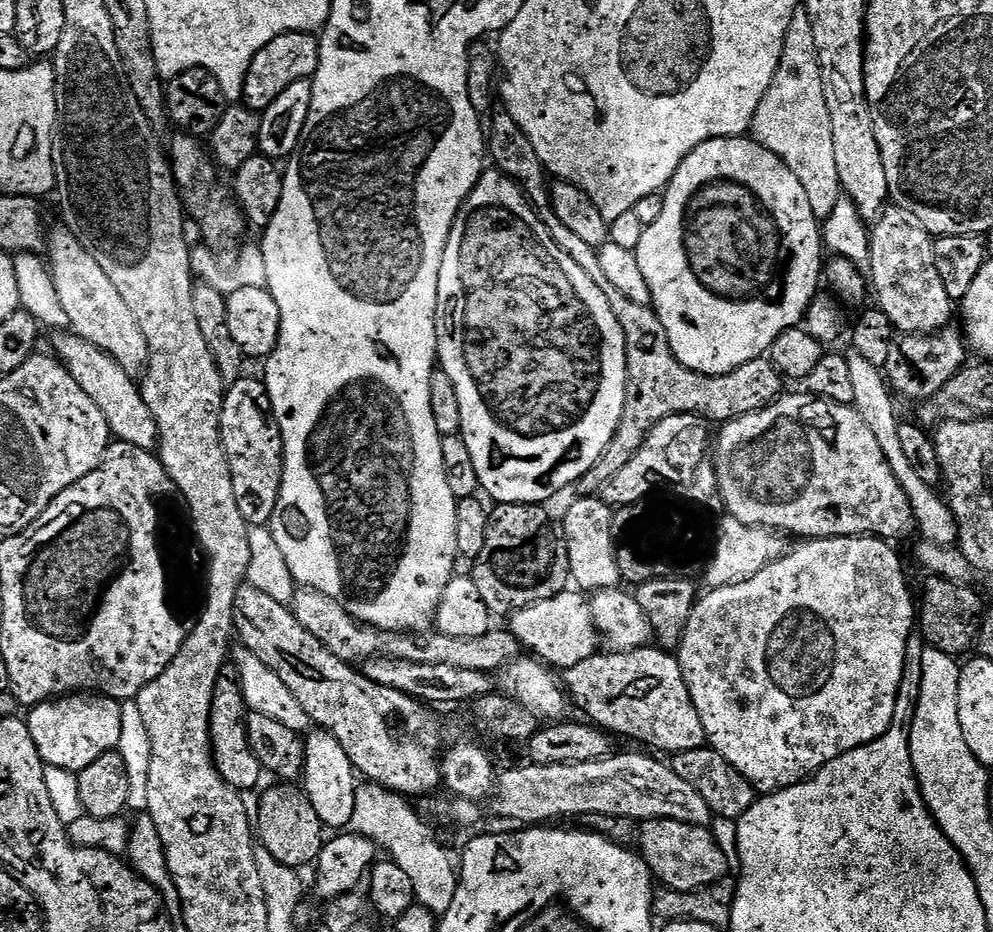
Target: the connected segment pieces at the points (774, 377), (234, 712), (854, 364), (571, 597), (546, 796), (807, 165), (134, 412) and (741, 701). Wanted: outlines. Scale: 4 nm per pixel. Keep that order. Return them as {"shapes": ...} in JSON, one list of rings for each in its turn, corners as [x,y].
{"shapes":[[[[503,110],[497,111],[492,118],[492,132],[490,128],[486,136],[486,152],[491,163],[492,160],[496,163],[493,164],[495,171],[500,172],[503,176],[515,182],[519,188],[524,189],[524,195],[528,197],[528,203],[540,215],[540,220],[546,226],[546,230],[550,230],[550,238],[554,238],[554,242],[558,242],[560,249],[566,254],[570,254],[570,258],[574,258],[574,262],[578,262],[578,266],[582,266],[582,270],[586,270],[586,274],[590,274],[590,282],[594,282],[594,286],[598,286],[598,290],[602,290],[602,294],[606,294],[606,302],[610,302],[610,310],[614,310],[614,318],[618,318],[618,322],[622,326],[622,334],[626,334],[626,370],[628,371],[628,377],[626,378],[626,402],[622,410],[622,422],[618,422],[618,430],[614,430],[614,438],[610,438],[610,446],[606,446],[606,450],[602,450],[602,458],[598,458],[598,462],[594,462],[594,466],[590,466],[590,470],[586,470],[586,474],[582,474],[582,478],[576,481],[574,492],[577,497],[595,497],[599,494],[606,486],[606,482],[610,482],[610,478],[614,478],[614,474],[618,474],[618,470],[622,470],[622,466],[626,466],[626,462],[630,462],[630,458],[634,458],[634,454],[638,454],[638,450],[646,442],[652,427],[658,422],[662,422],[667,416],[680,413],[696,413],[696,415],[703,416],[709,422],[715,422],[715,420],[727,422],[739,416],[750,414],[759,408],[766,408],[775,400],[780,399],[785,391],[786,381],[780,375],[778,369],[772,365],[771,359],[751,360],[746,362],[746,366],[738,366],[738,370],[730,370],[730,374],[725,376],[698,374],[694,370],[682,366],[682,362],[678,362],[678,358],[674,358],[674,350],[670,350],[666,330],[660,319],[656,317],[656,309],[651,306],[639,305],[632,302],[630,298],[626,298],[604,275],[597,248],[582,242],[582,238],[577,238],[558,219],[558,214],[554,214],[549,173],[538,158],[538,154],[534,154],[534,146],[530,146],[530,138],[526,138],[526,134],[520,129],[518,122],[514,122],[514,118],[510,118],[510,114]]],[[[222,674],[218,678],[214,686],[214,698],[208,721],[212,739],[212,758],[216,761],[216,768],[224,781],[239,793],[259,789],[262,769],[258,758],[254,758],[254,750],[250,750],[250,742],[246,738],[246,705],[240,682],[235,675]]],[[[855,350],[849,351],[847,357],[850,366],[850,386],[854,389],[854,402],[851,407],[855,408],[862,422],[870,426],[870,434],[878,438],[878,446],[882,446],[882,454],[890,470],[894,470],[894,478],[898,478],[898,486],[906,490],[906,498],[910,498],[915,531],[917,533],[920,531],[919,535],[923,539],[930,540],[938,546],[953,547],[960,539],[956,516],[952,513],[952,506],[947,499],[941,493],[939,496],[933,485],[922,482],[918,470],[910,466],[910,458],[906,458],[906,453],[902,451],[902,441],[898,438],[902,420],[901,417],[896,417],[897,401],[894,399],[894,393],[889,388],[883,371],[870,366],[870,362],[866,362],[866,358],[862,358],[862,354],[858,354]]],[[[565,590],[554,598],[546,598],[542,602],[534,602],[530,606],[520,608],[510,616],[510,630],[520,644],[527,651],[529,648],[532,651],[529,653],[535,659],[553,669],[557,668],[556,670],[578,666],[578,662],[597,655],[599,648],[596,647],[601,647],[602,644],[602,637],[597,632],[592,617],[591,603],[579,595],[584,597],[579,591]]],[[[620,752],[607,756],[604,760],[595,760],[594,762],[578,762],[577,764],[533,764],[525,763],[525,768],[508,768],[499,773],[496,786],[494,789],[494,799],[491,801],[492,808],[500,816],[505,816],[508,820],[517,820],[520,826],[544,826],[549,822],[560,822],[563,816],[576,816],[582,818],[586,814],[618,814],[619,816],[629,816],[632,820],[643,822],[646,820],[677,820],[678,822],[686,822],[694,826],[702,826],[708,828],[713,823],[714,817],[710,806],[706,806],[706,801],[702,798],[702,794],[698,794],[698,790],[694,790],[694,786],[690,786],[683,778],[678,778],[678,774],[674,774],[674,770],[664,761],[664,764],[655,755],[643,756],[640,752]]],[[[803,10],[796,11],[790,22],[790,30],[786,30],[786,42],[782,46],[780,65],[774,74],[774,82],[770,82],[770,90],[766,90],[762,102],[758,102],[750,136],[756,143],[777,156],[788,167],[790,174],[794,174],[794,178],[802,182],[802,190],[806,190],[810,210],[814,210],[817,220],[822,222],[833,213],[834,206],[838,206],[842,199],[838,166],[834,162],[834,130],[830,130],[830,110],[826,110],[822,66],[818,62],[818,46],[814,46],[814,26],[808,13]]],[[[60,330],[51,337],[55,355],[68,373],[94,398],[94,406],[102,410],[102,418],[106,418],[109,433],[119,443],[138,446],[142,450],[152,452],[157,447],[160,431],[154,422],[154,414],[150,414],[150,406],[140,393],[140,384],[110,354],[106,354],[94,342],[86,342],[86,338],[76,335],[71,330]]],[[[823,536],[821,540],[801,539],[797,546],[789,547],[783,556],[779,556],[774,562],[770,562],[766,566],[766,570],[758,570],[758,574],[754,574],[754,578],[750,578],[746,582],[738,582],[738,586],[722,586],[721,588],[713,588],[705,591],[697,599],[696,605],[692,607],[690,618],[686,622],[686,630],[680,639],[678,649],[678,659],[681,666],[682,677],[685,678],[686,686],[689,687],[690,696],[693,699],[694,707],[698,710],[698,715],[702,720],[702,726],[705,727],[707,743],[718,754],[722,754],[722,758],[726,758],[726,762],[730,762],[730,766],[734,766],[738,770],[738,774],[742,774],[756,788],[757,793],[767,794],[777,792],[783,788],[789,788],[795,784],[800,784],[803,780],[815,776],[817,770],[822,766],[826,766],[830,762],[834,762],[834,758],[838,758],[842,754],[846,754],[850,750],[854,750],[863,744],[874,742],[878,738],[882,738],[882,734],[886,734],[890,730],[890,722],[894,718],[894,710],[896,709],[896,699],[900,693],[900,683],[902,682],[902,674],[904,673],[904,663],[906,662],[906,642],[914,634],[914,625],[918,620],[918,604],[914,599],[914,592],[908,589],[908,580],[904,577],[904,564],[900,561],[900,556],[895,552],[893,545],[887,540],[880,539],[879,536]]]]}

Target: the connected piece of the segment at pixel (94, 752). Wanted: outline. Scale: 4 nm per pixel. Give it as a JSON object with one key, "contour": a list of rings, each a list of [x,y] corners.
{"contour":[[[73,693],[44,701],[31,709],[26,723],[47,767],[79,773],[95,758],[115,751],[121,740],[121,703],[100,693]]]}

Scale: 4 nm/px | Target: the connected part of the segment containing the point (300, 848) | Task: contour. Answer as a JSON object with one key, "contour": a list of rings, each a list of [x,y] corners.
{"contour":[[[290,782],[273,785],[261,791],[259,808],[254,813],[257,839],[278,862],[297,870],[303,869],[302,866],[315,863],[320,856],[326,839],[325,827],[304,789]]]}

